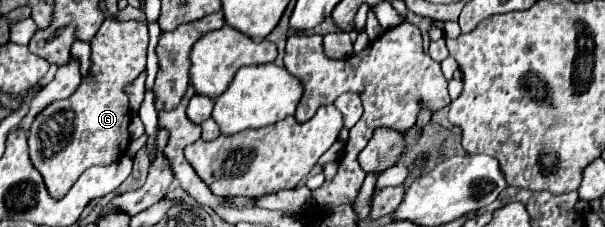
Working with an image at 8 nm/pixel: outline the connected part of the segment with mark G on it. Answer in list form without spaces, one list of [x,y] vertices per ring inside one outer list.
[[[106,19],[96,33],[96,37],[90,42],[92,51],[92,77],[86,77],[76,93],[64,101],[54,101],[48,105],[32,123],[32,129],[28,131],[28,145],[30,145],[30,161],[38,169],[38,173],[44,179],[44,185],[52,197],[64,197],[68,189],[74,185],[74,181],[92,165],[112,165],[112,161],[118,161],[130,143],[128,135],[128,123],[130,123],[130,109],[128,109],[128,97],[124,93],[124,87],[132,83],[138,73],[146,67],[146,51],[148,51],[148,27],[140,21],[114,21]]]

